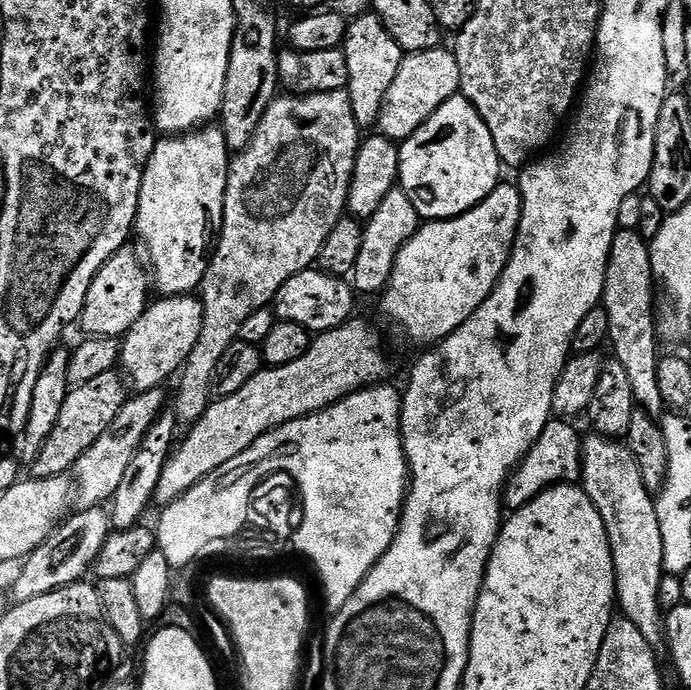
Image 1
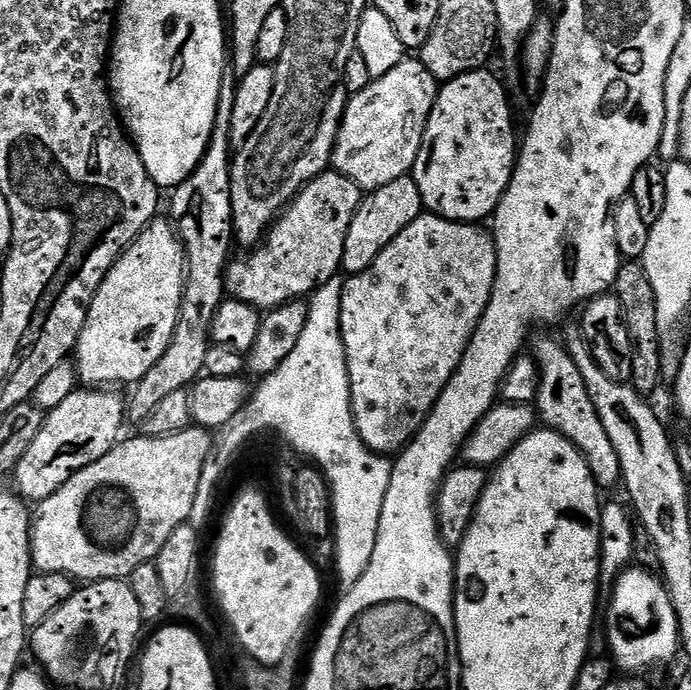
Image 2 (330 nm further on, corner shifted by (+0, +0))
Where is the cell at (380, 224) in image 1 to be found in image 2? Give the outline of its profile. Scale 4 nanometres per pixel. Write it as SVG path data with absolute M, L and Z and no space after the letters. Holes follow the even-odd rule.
M411 175L394 178L394 182L367 193L354 214L354 222L350 222L350 230L346 230L341 269L348 274L366 272L374 258L378 258L378 254L382 254L382 250L386 250L386 246L390 246L390 242L394 242L394 238L398 238L398 234L402 234L402 230L406 230L406 226L424 211L424 199Z

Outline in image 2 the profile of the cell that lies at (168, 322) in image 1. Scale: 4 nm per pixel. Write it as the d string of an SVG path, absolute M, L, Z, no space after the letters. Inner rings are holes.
M77 390L50 409L42 422L42 430L38 430L34 442L30 442L30 450L26 450L16 464L14 488L25 501L39 502L50 498L50 494L70 482L78 470L98 462L98 458L118 443L122 436L120 431L126 425L126 400L116 392L119 391Z

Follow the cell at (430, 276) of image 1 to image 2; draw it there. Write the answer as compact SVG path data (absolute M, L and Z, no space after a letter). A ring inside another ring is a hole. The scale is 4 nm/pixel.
M421 214L417 220L410 222L378 258L368 267L366 272L352 274L344 280L344 289L340 295L340 333L346 350L346 362L348 363L348 377L350 378L350 394L352 395L352 417L356 423L358 434L362 442L371 452L381 454L396 454L403 449L409 440L413 440L416 431L423 426L428 411L434 406L436 399L442 394L446 382L454 374L454 370L464 357L464 350L472 341L472 335L476 332L478 322L490 302L490 294L496 277L496 241L492 239L483 227L472 222L459 220L446 220L443 216L435 214Z

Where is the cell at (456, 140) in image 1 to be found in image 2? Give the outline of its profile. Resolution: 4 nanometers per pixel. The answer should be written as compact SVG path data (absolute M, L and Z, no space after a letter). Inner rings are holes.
M477 70L455 76L437 91L422 146L418 150L416 165L410 173L422 194L425 209L429 213L443 216L446 220L487 221L495 213L500 195L508 189L512 171L516 168L518 132L516 136L512 129L512 108L508 105L508 96L504 93L499 78L484 71Z

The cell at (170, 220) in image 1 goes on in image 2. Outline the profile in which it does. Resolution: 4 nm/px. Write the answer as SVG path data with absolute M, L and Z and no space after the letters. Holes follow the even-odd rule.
M167 219L164 220L151 220L138 234L136 241L120 253L114 266L104 275L102 286L98 286L74 349L76 375L81 385L135 386L146 374L146 370L150 370L150 366L154 366L154 362L158 362L158 358L166 354L166 346L170 346L174 338L174 330L180 317L186 261L184 248L180 244L179 236L176 235L175 227Z

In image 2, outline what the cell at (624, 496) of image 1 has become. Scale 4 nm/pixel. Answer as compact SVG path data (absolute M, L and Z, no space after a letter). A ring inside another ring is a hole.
M540 340L534 349L536 367L540 373L540 385L534 401L539 419L544 420L549 429L562 434L586 458L590 466L590 474L601 489L611 484L619 485L620 463L618 452L606 434L606 426L602 426L602 418L598 418L598 410L594 410L594 402L590 398L590 390L586 390L586 382L582 382L582 370L574 362L563 343L556 340Z

